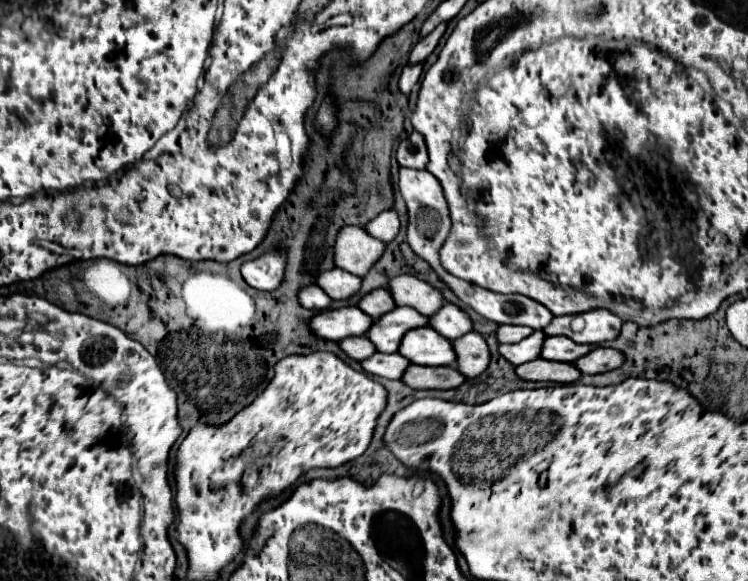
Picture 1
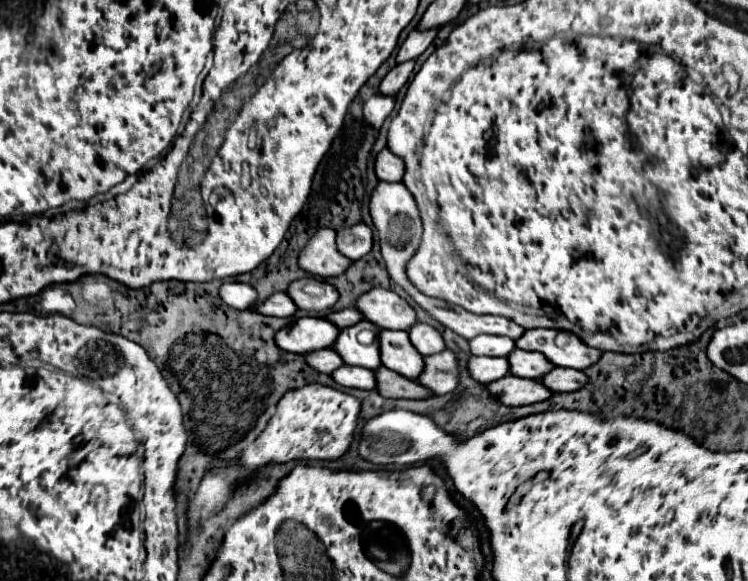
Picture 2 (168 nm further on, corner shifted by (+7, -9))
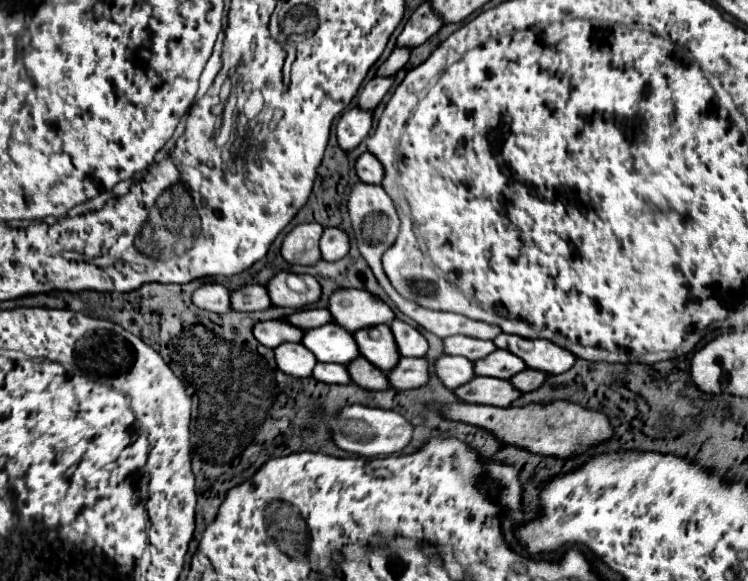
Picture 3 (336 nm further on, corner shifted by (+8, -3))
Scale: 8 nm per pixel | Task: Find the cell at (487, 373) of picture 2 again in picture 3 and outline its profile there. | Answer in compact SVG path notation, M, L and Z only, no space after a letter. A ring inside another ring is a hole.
M442 356L442 358L438 358L434 372L440 376L444 386L448 386L448 388L458 388L476 376L474 362L464 358L464 356Z

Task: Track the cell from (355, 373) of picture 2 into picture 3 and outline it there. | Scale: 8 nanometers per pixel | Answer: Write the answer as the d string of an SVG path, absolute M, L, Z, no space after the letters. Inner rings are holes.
M318 362L312 376L320 382L328 384L352 384L348 366L344 364L328 364L328 362Z

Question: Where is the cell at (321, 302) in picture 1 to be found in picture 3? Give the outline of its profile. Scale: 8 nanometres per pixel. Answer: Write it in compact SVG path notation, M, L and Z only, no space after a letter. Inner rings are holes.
M250 284L242 290L232 292L232 310L240 312L256 312L256 310L268 310L272 306L272 300L264 286Z

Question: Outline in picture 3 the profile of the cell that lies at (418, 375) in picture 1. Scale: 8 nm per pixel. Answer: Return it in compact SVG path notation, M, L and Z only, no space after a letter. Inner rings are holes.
M364 356L352 360L352 364L348 364L348 370L352 372L352 380L360 384L362 388L368 388L368 390L390 390L392 388L388 376L384 376L384 372L376 368L372 362L368 362Z

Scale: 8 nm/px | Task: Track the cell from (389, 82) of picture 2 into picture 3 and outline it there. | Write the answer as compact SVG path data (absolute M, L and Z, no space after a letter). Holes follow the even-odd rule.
M376 76L376 78L372 78L362 90L358 106L364 108L364 110L376 108L382 102L382 98L386 96L386 92L390 90L392 82L394 82L394 76Z

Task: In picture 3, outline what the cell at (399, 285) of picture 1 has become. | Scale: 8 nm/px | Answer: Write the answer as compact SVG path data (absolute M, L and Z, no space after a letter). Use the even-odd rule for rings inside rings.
M340 288L330 296L328 310L336 324L342 324L350 332L360 328L372 328L374 324L392 324L394 310L366 290Z

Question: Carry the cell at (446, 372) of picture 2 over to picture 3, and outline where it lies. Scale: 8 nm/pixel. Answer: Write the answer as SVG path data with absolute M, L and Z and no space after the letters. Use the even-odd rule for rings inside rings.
M402 358L400 364L388 372L388 380L396 390L414 390L428 384L430 364L426 358Z

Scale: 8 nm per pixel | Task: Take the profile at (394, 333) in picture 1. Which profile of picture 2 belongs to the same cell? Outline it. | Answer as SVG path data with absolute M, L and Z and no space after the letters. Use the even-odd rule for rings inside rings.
M361 320L361 322L357 322L355 326L343 328L331 348L341 356L341 360L343 360L345 364L375 370L377 366L381 366L379 346L377 346L377 342L373 342L373 344L369 344L369 346L361 344L361 342L357 340L357 334L359 334L361 330L375 330L375 332L379 332L379 328L375 328L371 322Z

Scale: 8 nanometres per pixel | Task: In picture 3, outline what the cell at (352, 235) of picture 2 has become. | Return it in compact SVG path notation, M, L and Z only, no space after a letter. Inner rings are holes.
M326 228L320 240L322 258L328 262L336 262L344 258L350 250L350 236L342 228Z

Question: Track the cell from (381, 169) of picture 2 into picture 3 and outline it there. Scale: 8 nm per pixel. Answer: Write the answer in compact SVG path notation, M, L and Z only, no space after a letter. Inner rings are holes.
M366 152L358 158L356 162L356 172L360 176L362 182L368 182L368 184L380 184L382 178L384 178L384 166L380 160L376 160L374 154Z

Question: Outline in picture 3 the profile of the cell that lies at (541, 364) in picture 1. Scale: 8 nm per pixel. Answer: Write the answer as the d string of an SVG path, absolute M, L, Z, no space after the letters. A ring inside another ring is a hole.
M476 376L468 384L456 388L460 400L468 404L490 404L490 406L510 406L514 400L522 396L522 392L510 382L500 378Z

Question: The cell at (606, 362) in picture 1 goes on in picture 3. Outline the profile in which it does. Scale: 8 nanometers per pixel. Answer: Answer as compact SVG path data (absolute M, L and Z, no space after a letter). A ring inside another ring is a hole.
M524 370L520 374L516 374L512 378L512 384L516 384L516 388L520 388L520 392L532 392L536 388L540 388L544 382L546 382L548 374L546 372L538 372L538 370Z

